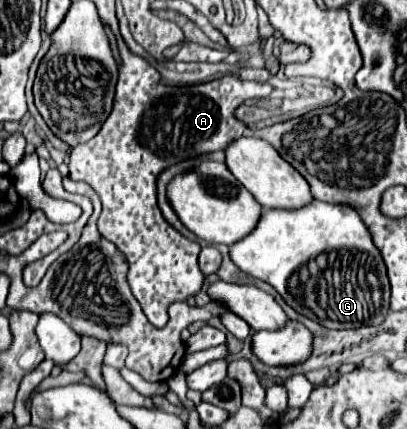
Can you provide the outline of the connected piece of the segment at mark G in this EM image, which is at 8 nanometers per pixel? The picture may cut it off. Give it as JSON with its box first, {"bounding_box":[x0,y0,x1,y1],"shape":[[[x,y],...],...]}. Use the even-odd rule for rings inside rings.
{"bounding_box":[231,201,389,329],"shape":[[[313,201],[297,211],[267,209],[245,239],[231,245],[233,263],[269,283],[297,313],[331,329],[379,325],[389,313],[389,277],[367,225],[349,205]]]}

